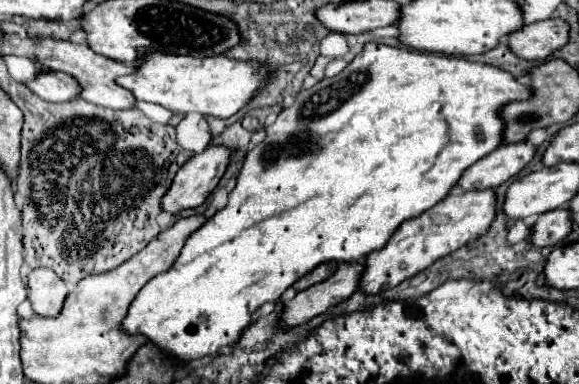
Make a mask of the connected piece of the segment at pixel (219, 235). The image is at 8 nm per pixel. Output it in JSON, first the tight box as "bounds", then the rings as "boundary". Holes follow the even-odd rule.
{"bounds":[123,43,533,361],"boundary":[[[367,43],[363,51],[337,75],[331,79],[319,81],[315,87],[297,93],[291,107],[285,107],[273,125],[265,127],[267,137],[263,143],[259,143],[255,149],[251,149],[243,161],[243,167],[239,171],[237,187],[229,193],[227,205],[217,211],[203,227],[199,227],[187,241],[179,255],[179,259],[173,263],[173,267],[157,277],[153,277],[135,297],[135,301],[129,307],[129,313],[123,321],[123,329],[129,333],[143,333],[149,341],[155,345],[161,345],[163,349],[169,349],[173,357],[179,361],[195,361],[205,357],[207,353],[219,351],[223,345],[229,345],[233,341],[239,341],[243,329],[249,325],[251,313],[261,307],[267,301],[279,299],[287,287],[291,287],[299,277],[315,269],[317,265],[325,261],[363,261],[369,253],[379,251],[385,247],[389,237],[397,231],[397,227],[413,219],[427,209],[431,209],[435,203],[439,203],[461,179],[463,171],[471,167],[475,161],[483,159],[491,151],[499,149],[503,145],[503,131],[505,121],[501,119],[501,109],[511,101],[525,101],[533,95],[533,89],[527,85],[521,85],[509,71],[503,71],[495,65],[487,63],[475,63],[465,57],[451,57],[451,55],[437,55],[437,53],[421,53],[421,51],[409,51],[405,47],[391,47],[383,43]],[[311,139],[311,151],[303,153],[303,143]]]}

